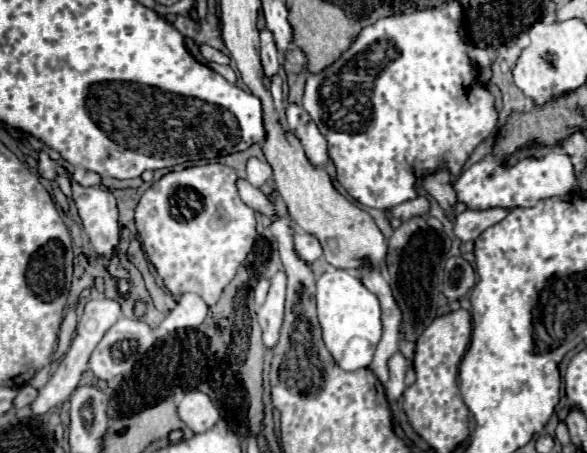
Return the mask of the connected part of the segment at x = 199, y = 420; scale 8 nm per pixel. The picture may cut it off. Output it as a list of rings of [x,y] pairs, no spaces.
[[[188,391],[178,403],[178,415],[194,433],[212,429],[214,423],[220,419],[218,407],[202,391]]]

